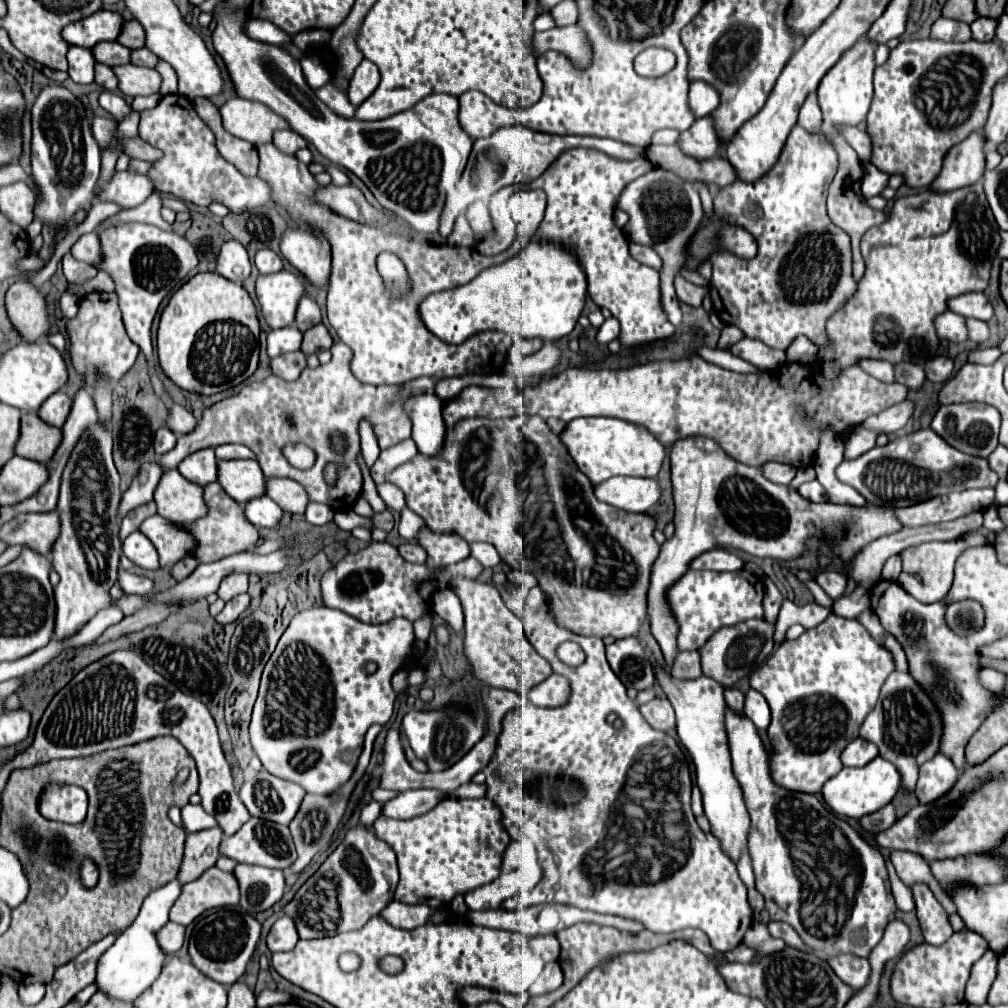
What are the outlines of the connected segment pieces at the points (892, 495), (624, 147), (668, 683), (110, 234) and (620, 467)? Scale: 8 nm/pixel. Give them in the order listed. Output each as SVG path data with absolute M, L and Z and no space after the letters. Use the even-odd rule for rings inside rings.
M931 428L895 438L883 448L875 446L859 458L843 460L835 474L841 482L863 494L869 504L895 508L917 504L937 494L961 492L969 488L995 488L997 484L997 474L991 470L987 458L957 452L953 446L945 444L945 440L941 440L941 436L937 436L937 432Z
M505 126L501 130L495 130L489 138L479 138L473 142L473 150L467 162L467 168L461 176L459 182L459 192L461 192L461 200L457 196L457 190L451 192L447 196L447 204L443 210L443 234L451 234L453 230L453 222L457 218L457 210L455 206L461 202L463 208L467 208L469 204L473 204L479 198L489 198L491 194L495 194L497 190L501 190L503 186L509 184L529 184L531 180L539 178L547 166L565 150L569 148L593 148L599 152L605 152L613 158L621 158L621 160L633 160L639 154L643 154L643 148L639 146L631 146L625 142L617 142L617 140L609 140L609 138L597 138L597 136L553 136L553 134L541 134L535 130L529 130L525 126Z
M655 666L655 676L659 678L663 692L667 694L667 698L675 708L677 734L695 764L697 786L703 796L705 816L711 822L711 832L713 836L719 838L723 850L737 862L739 854L747 848L749 814L743 804L743 794L737 784L737 778L733 776L731 770L727 734L723 724L723 712L725 712L723 686L709 676L699 676L697 680L673 680L667 672L663 672L657 666Z
M137 222L119 224L115 228L103 230L99 234L99 240L103 244L103 256L105 256L99 270L107 270L113 276L117 284L117 296L119 296L119 306L123 312L127 334L147 356L153 390L171 408L171 396L155 372L151 326L163 298L169 296L173 290L177 290L181 282L187 278L187 274L197 266L195 248L175 232L163 232L157 226L137 224Z
M577 418L571 420L561 434L571 458L579 470L593 482L601 484L611 476L643 476L657 478L667 456L665 446L645 428L619 418Z

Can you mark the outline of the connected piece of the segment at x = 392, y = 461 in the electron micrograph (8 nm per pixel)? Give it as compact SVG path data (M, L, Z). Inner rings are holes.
M405 440L401 444L383 450L371 468L371 478L375 480L375 484L385 484L385 476L393 472L393 468L409 462L415 454L417 454L417 446L413 444L413 440Z

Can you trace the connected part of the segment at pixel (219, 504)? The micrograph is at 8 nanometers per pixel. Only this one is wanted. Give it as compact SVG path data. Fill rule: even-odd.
M213 482L213 484L205 486L205 502L209 504L207 516L201 518L201 520L197 520L197 522L193 522L191 526L185 526L195 536L195 542L197 542L195 558L199 562L215 562L215 560L221 560L221 558L245 552L245 550L249 550L249 548L253 548L257 544L257 540L259 540L257 528L245 518L243 506L237 504L219 486L219 482Z

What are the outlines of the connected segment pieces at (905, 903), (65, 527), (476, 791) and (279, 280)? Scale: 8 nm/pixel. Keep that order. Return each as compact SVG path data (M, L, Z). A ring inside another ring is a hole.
M887 860L887 870L889 870L889 882L891 882L891 892L895 896L895 902L899 906L899 910L913 910L915 902L913 902L913 894L911 894L911 888L905 886L901 882L901 878L897 876L891 860Z
M95 424L85 436L79 440L75 446L65 472L61 480L61 494L59 494L59 504L57 510L61 512L61 536L53 544L51 556L53 556L53 568L61 576L61 582L55 586L55 630L53 638L55 640L67 640L75 636L99 610L109 608L109 606L123 606L123 614L137 612L137 608L145 608L149 604L149 596L127 596L113 600L109 596L109 588L117 580L117 568L119 568L119 520L117 520L117 506L121 500L121 490L119 490L119 474L115 470L113 458L111 458L111 432L107 428L101 428L101 424Z
M463 784L461 788L457 788L457 792L453 796L457 798L483 798L487 794L487 784Z
M281 270L277 274L257 278L257 300L271 328L285 328L293 324L301 296L305 296L305 284L301 276L293 272Z

